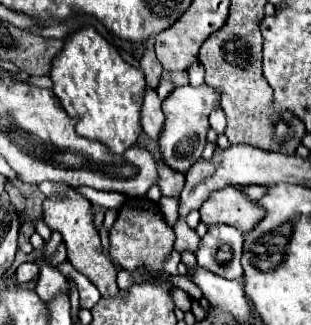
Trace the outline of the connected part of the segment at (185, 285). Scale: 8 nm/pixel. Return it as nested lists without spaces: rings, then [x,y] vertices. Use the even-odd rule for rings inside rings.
[[[174,276],[174,278],[170,278],[170,280],[172,280],[174,286],[182,288],[184,292],[188,292],[194,300],[200,300],[200,298],[202,298],[202,290],[200,290],[188,276]]]

